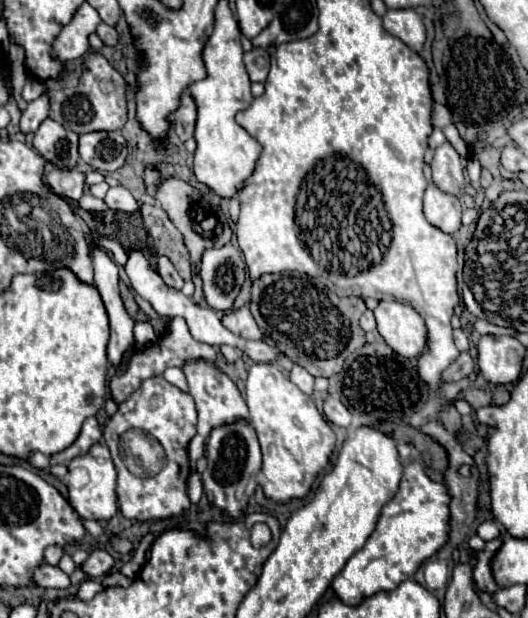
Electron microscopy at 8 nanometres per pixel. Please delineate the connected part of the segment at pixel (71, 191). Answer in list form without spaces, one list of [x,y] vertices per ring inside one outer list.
[[[52,169],[48,175],[46,175],[46,181],[50,185],[50,189],[64,197],[64,199],[72,199],[72,201],[78,201],[84,193],[84,179],[86,175],[82,171],[58,171],[58,169]]]

